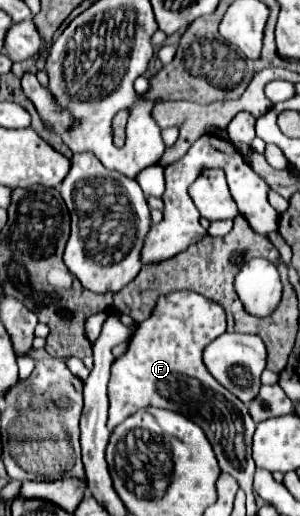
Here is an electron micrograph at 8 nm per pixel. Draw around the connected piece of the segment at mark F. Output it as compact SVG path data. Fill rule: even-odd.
M177 291L161 297L153 315L137 325L127 353L111 365L107 427L113 431L127 415L149 405L183 413L205 431L221 471L233 475L239 487L249 495L253 493L255 473L251 457L255 423L247 407L211 377L201 359L205 345L225 333L225 327L223 307L199 293Z

